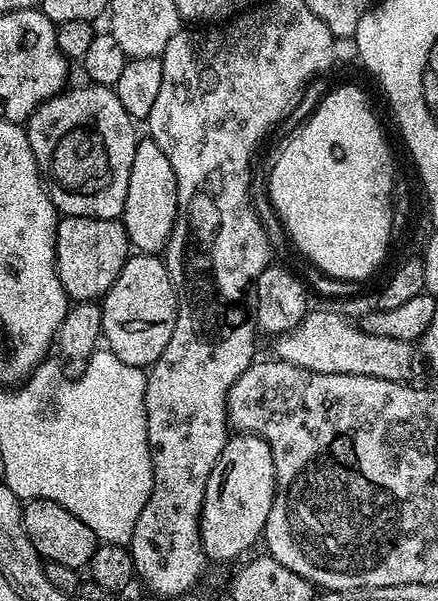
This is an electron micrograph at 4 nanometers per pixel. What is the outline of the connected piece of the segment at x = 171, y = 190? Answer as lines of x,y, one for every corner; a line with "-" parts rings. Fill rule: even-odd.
145,137
138,142
135,157
131,161
131,181
127,181
127,201
123,222
129,242
138,252
161,253
165,243
171,237
177,220
177,182
175,169
167,161
167,153
159,149
152,137

